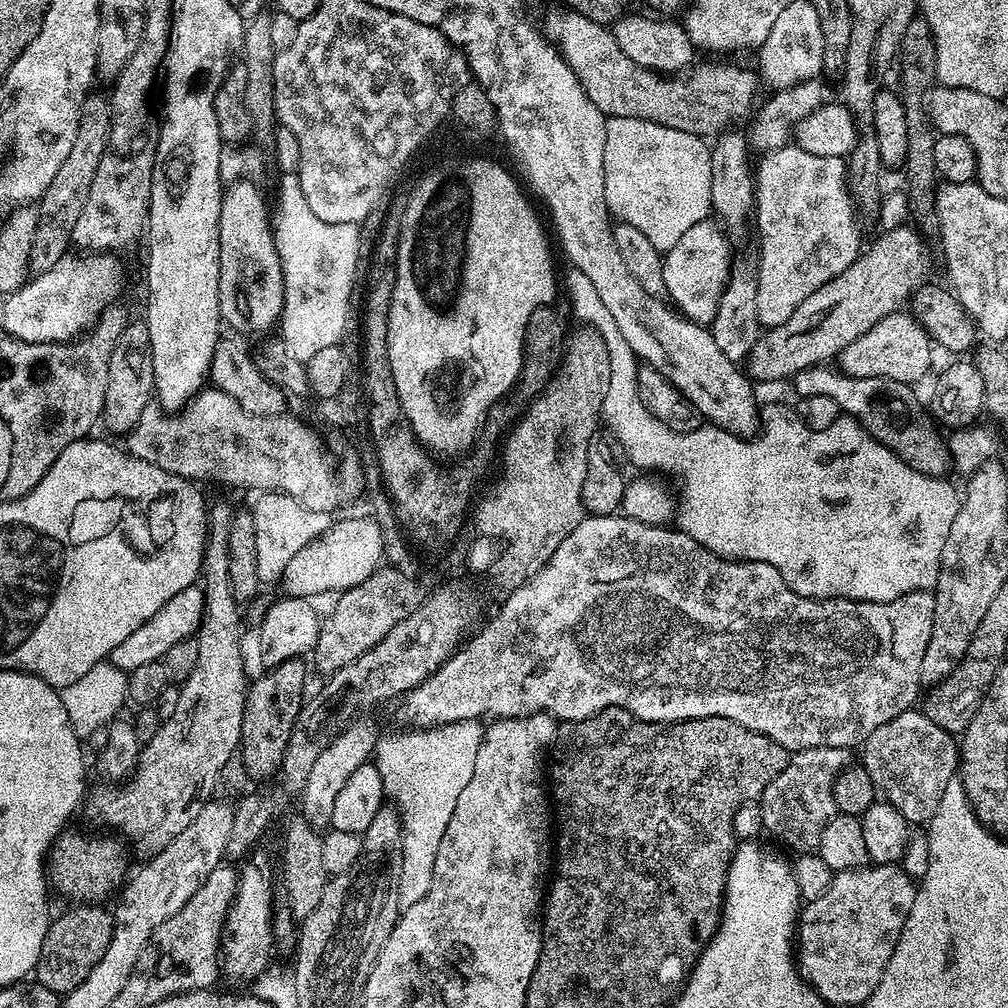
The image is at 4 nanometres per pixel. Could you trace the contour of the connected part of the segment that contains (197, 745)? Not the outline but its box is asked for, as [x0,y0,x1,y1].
[100,504,246,858]

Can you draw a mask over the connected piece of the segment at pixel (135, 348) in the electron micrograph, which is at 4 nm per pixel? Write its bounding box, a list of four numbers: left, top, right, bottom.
[102,322,154,432]

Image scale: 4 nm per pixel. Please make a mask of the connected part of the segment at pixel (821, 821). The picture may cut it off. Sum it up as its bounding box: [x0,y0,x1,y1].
[758,748,849,853]

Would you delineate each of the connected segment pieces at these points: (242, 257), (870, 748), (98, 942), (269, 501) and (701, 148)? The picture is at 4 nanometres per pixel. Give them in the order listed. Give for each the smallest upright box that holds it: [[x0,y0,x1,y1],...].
[[218,180,283,332],[861,708,959,824],[34,902,114,994],[250,492,326,582],[603,116,713,253]]

